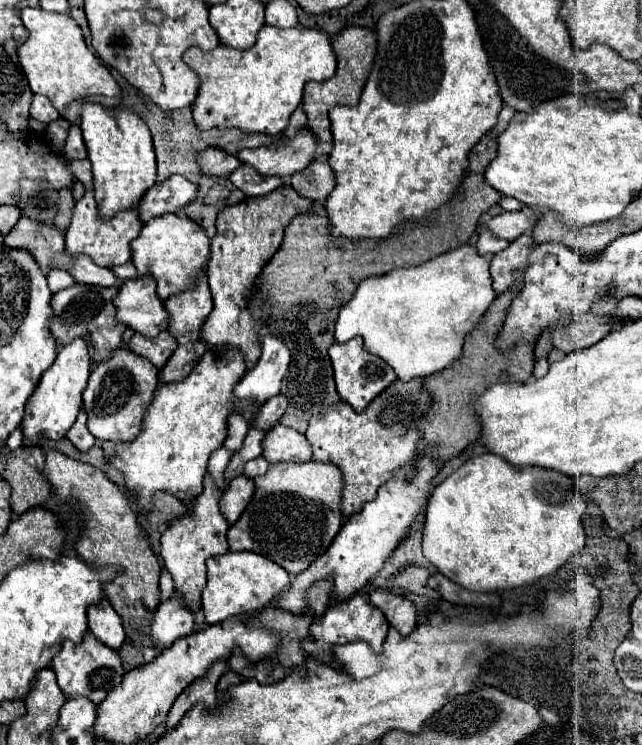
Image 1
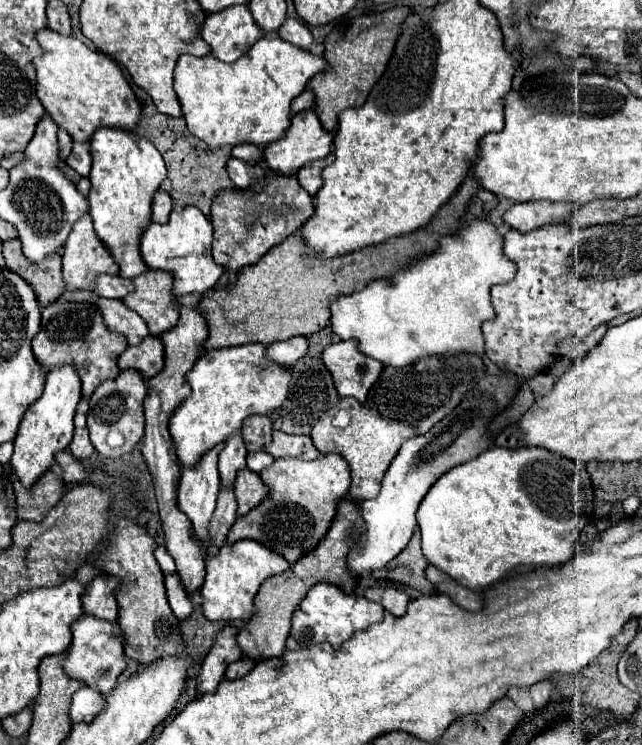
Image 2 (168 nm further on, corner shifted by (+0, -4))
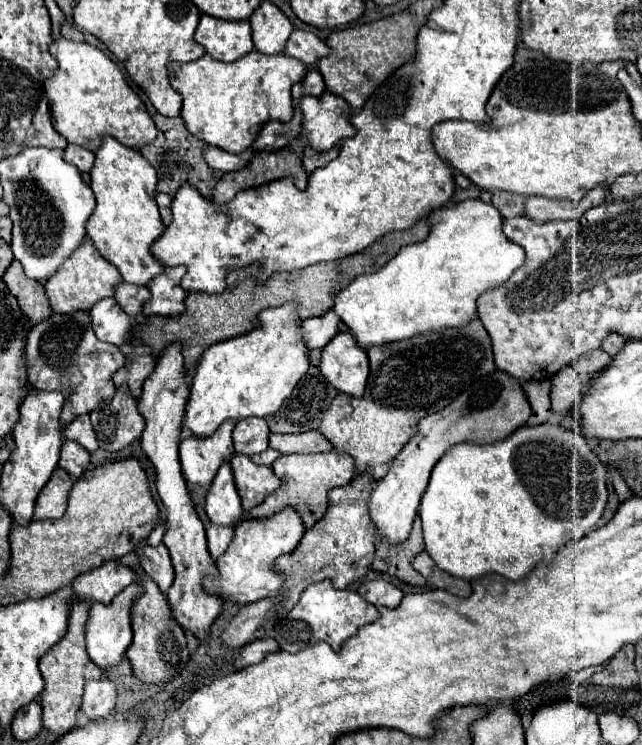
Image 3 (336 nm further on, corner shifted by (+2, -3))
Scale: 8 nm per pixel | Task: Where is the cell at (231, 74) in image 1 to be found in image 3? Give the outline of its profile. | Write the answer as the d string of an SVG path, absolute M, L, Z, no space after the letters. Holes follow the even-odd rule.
M252 51L234 63L220 63L210 55L204 55L198 61L178 63L170 83L182 93L182 119L186 129L208 145L240 155L250 147L268 121L292 119L294 105L290 89L304 79L306 71L306 65L284 53L264 55Z

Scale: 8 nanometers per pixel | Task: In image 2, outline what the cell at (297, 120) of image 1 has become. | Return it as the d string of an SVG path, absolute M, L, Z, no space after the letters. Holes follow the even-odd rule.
M304 90L304 94L298 96L298 98L292 102L292 114L300 114L300 112L304 112L306 108L312 108L312 106L314 106L312 92L310 92L310 90Z

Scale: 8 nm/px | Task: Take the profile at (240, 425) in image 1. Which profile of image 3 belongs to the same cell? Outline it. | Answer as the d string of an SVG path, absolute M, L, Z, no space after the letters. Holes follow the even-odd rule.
M228 461L222 463L222 467L218 469L208 489L206 513L208 513L208 519L216 525L236 525L244 515L244 509L240 505L240 495L236 493L234 477L232 477Z

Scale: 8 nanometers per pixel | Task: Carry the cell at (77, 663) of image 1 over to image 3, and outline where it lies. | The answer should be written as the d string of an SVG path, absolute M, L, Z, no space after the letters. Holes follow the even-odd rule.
M134 581L132 585L128 585L128 589L124 589L122 593L116 595L116 599L112 601L112 605L100 605L100 601L92 603L90 609L90 619L86 623L86 647L88 647L88 655L90 659L102 667L108 669L116 663L120 663L124 651L128 649L130 641L132 641L132 627L130 627L130 611L132 611L132 603L142 595L142 583Z

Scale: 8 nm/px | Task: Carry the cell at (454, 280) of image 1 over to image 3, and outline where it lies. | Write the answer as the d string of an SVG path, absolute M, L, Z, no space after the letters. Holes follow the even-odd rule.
M464 199L460 203L456 203L454 207L440 207L440 209L434 209L428 213L428 221L430 221L430 233L424 241L420 243L414 243L414 245L404 245L400 247L400 251L396 253L394 259L390 259L380 271L376 273L370 273L370 275L360 275L356 277L346 289L342 289L338 295L336 295L336 301L334 301L334 311L338 313L338 317L348 325L352 337L356 339L356 343L366 349L368 345L382 345L382 343L392 343L392 341L402 341L402 339L408 339L408 337L414 337L418 333L428 333L428 331L440 331L444 327L462 327L466 323L472 321L474 313L476 313L476 299L486 291L486 289L492 289L496 285L500 285L502 281L506 281L522 263L524 263L524 249L512 241L508 241L508 237L504 237L504 231L502 231L502 215L500 211L492 205L492 203L484 203L482 199Z

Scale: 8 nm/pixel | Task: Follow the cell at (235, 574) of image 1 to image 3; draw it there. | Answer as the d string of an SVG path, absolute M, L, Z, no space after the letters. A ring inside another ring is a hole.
M282 509L272 517L240 521L234 527L234 539L226 553L216 561L220 577L206 577L204 587L208 593L218 593L220 597L232 597L238 603L254 603L264 597L274 597L282 589L282 577L276 573L274 563L280 555L292 553L304 535L304 523L300 513L294 509Z

